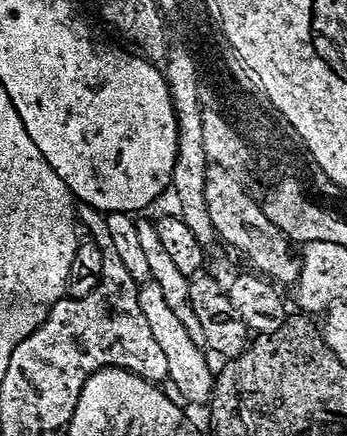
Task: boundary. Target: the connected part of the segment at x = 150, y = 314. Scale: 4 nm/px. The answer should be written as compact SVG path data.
M152 281L141 283L138 287L138 299L140 312L144 312L144 320L148 320L148 329L152 336L156 336L156 344L160 344L160 349L164 351L164 357L168 360L166 377L169 385L174 385L190 402L209 403L210 390L214 387L212 366L210 370L203 347L184 328L184 324L180 324L176 312L172 312L172 308L164 304L164 296L160 296L160 284Z

